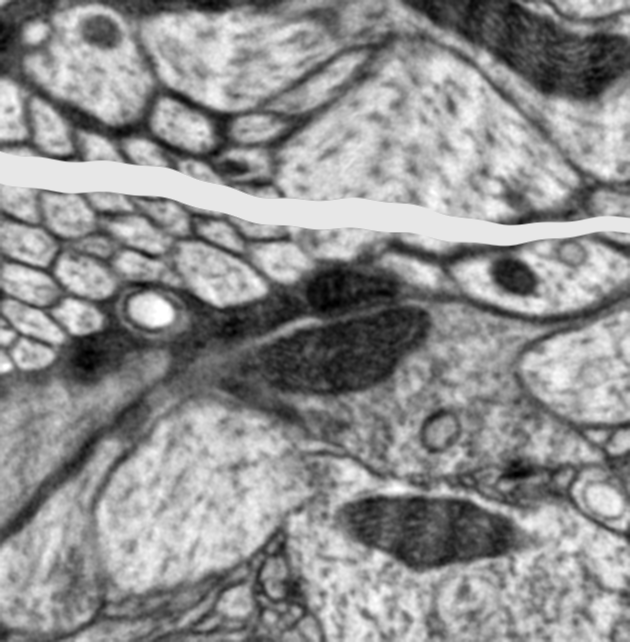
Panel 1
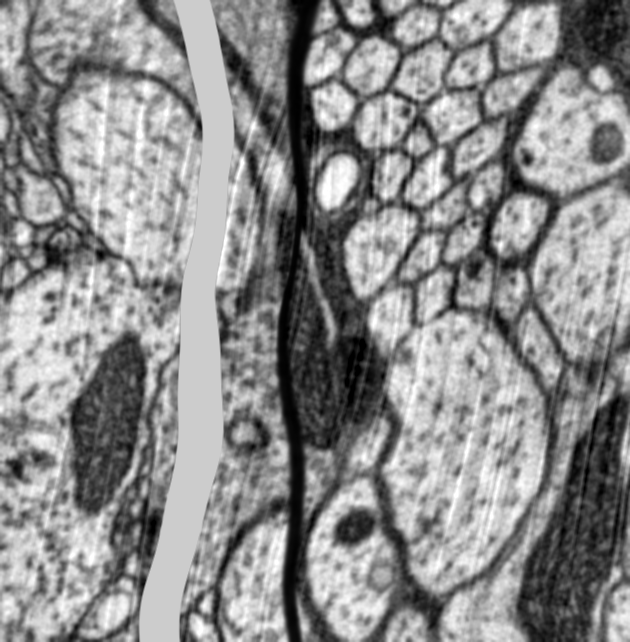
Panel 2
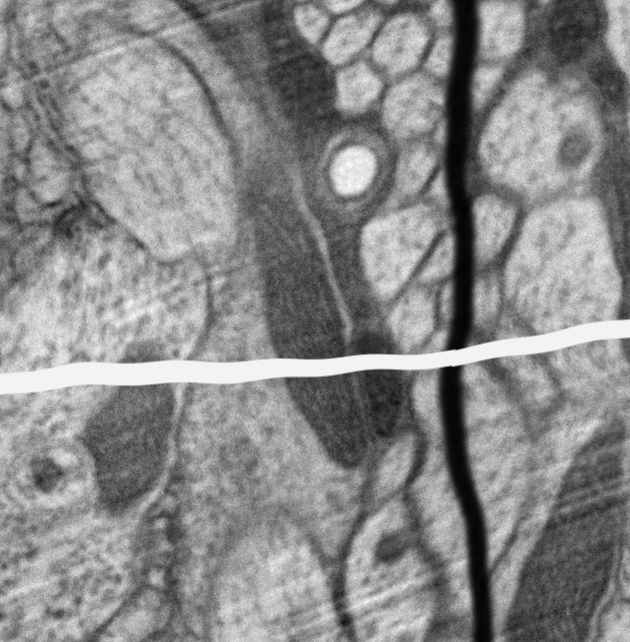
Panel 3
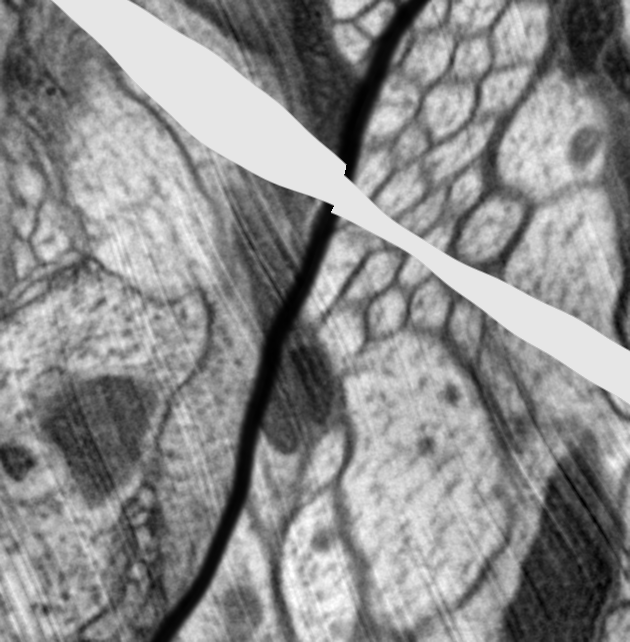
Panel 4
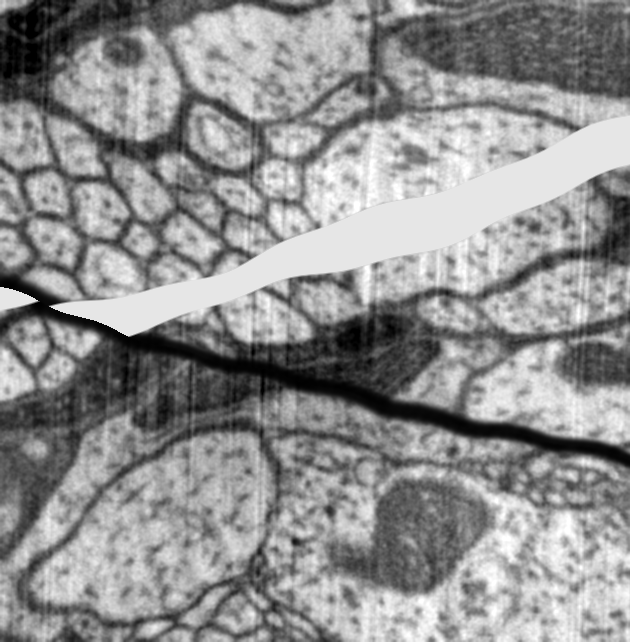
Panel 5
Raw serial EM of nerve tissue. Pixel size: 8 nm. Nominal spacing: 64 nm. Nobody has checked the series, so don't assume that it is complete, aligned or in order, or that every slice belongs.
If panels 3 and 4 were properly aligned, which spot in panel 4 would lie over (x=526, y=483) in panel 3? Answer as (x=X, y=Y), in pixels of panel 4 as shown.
(x=512, y=486)

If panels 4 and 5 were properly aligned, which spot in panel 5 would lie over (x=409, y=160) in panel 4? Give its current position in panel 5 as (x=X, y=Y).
(x=148, y=235)

